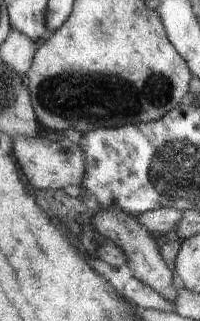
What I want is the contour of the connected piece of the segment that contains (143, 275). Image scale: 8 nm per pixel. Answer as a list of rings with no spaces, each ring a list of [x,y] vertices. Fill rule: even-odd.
[[[117,207],[94,212],[92,225],[96,227],[98,233],[101,233],[108,239],[108,242],[116,244],[126,253],[128,267],[133,271],[133,275],[138,281],[142,281],[144,285],[148,285],[152,291],[156,291],[158,295],[162,295],[166,301],[175,301],[178,297],[178,281],[160,253],[161,238],[155,237],[144,225],[140,225],[136,216],[124,213],[122,209],[118,209]]]

